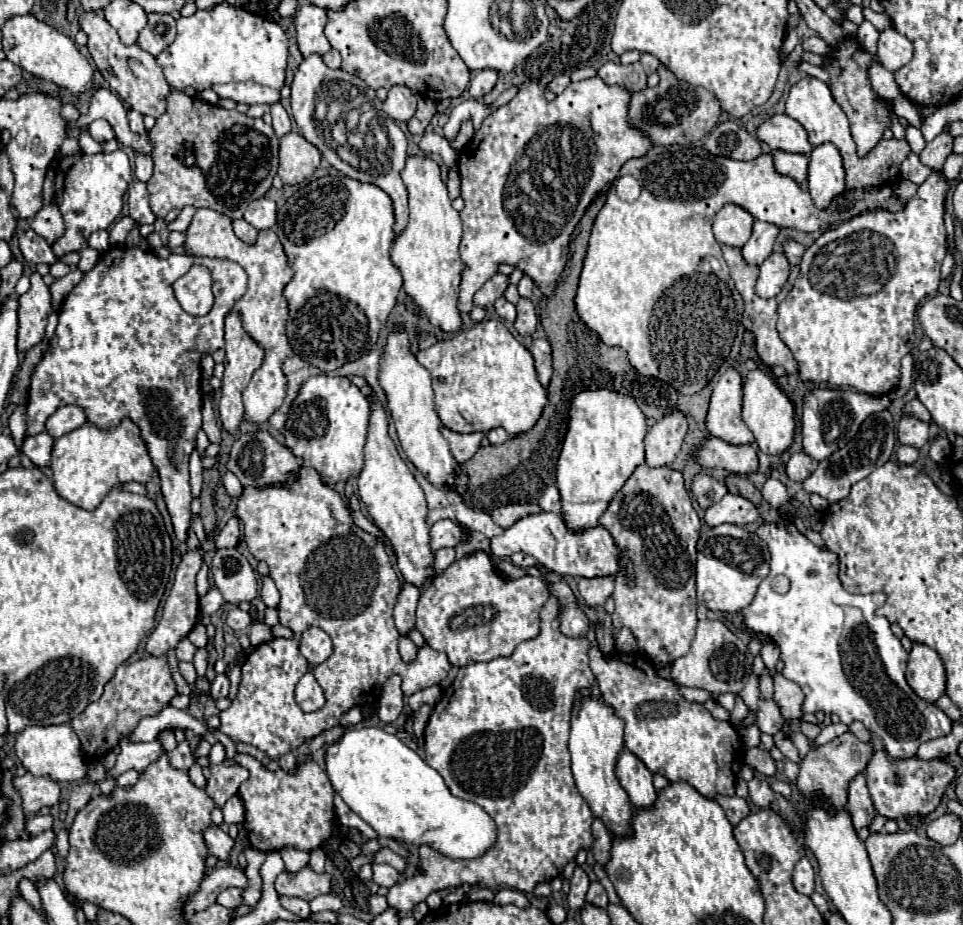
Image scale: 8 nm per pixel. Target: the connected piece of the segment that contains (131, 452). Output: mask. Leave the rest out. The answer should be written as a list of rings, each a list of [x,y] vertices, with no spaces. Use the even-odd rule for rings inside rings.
[[[121,419],[113,429],[99,429],[93,423],[85,423],[83,427],[59,437],[53,445],[51,471],[55,489],[63,499],[81,509],[93,511],[115,485],[129,481],[147,483],[153,477],[155,467],[139,435],[139,427],[131,419]]]

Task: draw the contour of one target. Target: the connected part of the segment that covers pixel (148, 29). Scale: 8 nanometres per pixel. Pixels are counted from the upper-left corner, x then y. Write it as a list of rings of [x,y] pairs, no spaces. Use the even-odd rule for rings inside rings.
[[[147,15],[147,25],[141,29],[137,37],[137,45],[151,55],[159,55],[163,49],[167,49],[175,39],[175,19],[171,15]]]

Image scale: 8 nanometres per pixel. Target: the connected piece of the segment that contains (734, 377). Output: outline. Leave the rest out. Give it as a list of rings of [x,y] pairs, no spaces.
[[[727,369],[713,387],[707,413],[707,431],[731,445],[753,441],[753,433],[741,419],[741,385],[741,375],[735,369]]]

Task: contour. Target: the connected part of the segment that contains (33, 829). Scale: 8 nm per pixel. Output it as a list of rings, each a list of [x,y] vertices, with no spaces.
[[[33,815],[33,817],[27,819],[27,833],[35,837],[35,835],[51,829],[51,825],[53,825],[53,817],[51,815]]]

